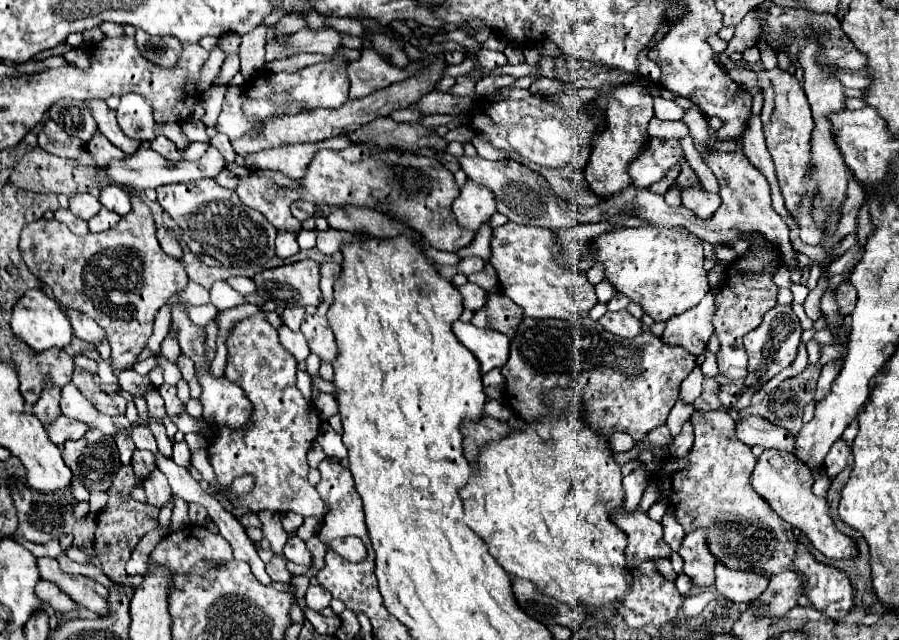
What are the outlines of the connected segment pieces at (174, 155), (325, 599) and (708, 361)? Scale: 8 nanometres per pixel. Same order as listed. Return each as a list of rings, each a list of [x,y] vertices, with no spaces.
[[[157,136],[157,138],[153,138],[151,142],[151,148],[155,150],[155,152],[159,152],[161,156],[165,156],[167,160],[171,160],[171,162],[179,162],[181,160],[181,156],[179,156],[179,150],[175,148],[175,144],[169,140],[169,138],[165,138],[165,136]]]
[[[309,586],[305,594],[305,602],[311,610],[323,610],[331,604],[331,594],[323,586]]]
[[[705,348],[703,356],[705,356],[705,362],[701,364],[701,370],[703,370],[703,374],[705,374],[705,376],[717,376],[717,374],[719,374],[719,370],[717,370],[715,354],[713,354],[713,352],[709,352],[709,350]]]

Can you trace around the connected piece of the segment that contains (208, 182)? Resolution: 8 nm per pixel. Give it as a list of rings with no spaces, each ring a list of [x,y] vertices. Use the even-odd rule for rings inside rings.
[[[205,178],[189,184],[167,184],[157,188],[157,202],[161,208],[177,222],[177,226],[203,246],[203,252],[219,260],[223,266],[247,268],[263,266],[275,256],[275,236],[277,230],[267,222],[267,218],[241,204],[235,190],[221,188],[215,180]]]

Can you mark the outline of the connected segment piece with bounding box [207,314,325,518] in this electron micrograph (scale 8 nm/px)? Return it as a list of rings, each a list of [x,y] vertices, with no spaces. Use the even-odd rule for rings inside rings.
[[[261,314],[235,324],[235,328],[231,330],[231,334],[227,338],[227,350],[229,350],[229,358],[227,358],[227,366],[225,366],[225,376],[243,388],[247,398],[253,404],[253,414],[251,414],[251,422],[249,422],[247,430],[217,430],[211,436],[207,454],[209,454],[209,464],[213,466],[215,476],[217,476],[221,496],[225,496],[235,508],[247,508],[249,512],[261,512],[261,510],[297,512],[301,516],[323,518],[325,502],[317,494],[315,486],[311,486],[307,480],[307,472],[309,472],[307,450],[319,434],[321,420],[319,420],[319,414],[315,410],[311,410],[311,406],[303,400],[301,392],[295,386],[297,362],[295,362],[293,354],[281,346],[277,330]],[[245,474],[255,478],[255,486],[251,492],[235,496],[229,490],[229,486],[233,484],[235,478],[241,478]]]

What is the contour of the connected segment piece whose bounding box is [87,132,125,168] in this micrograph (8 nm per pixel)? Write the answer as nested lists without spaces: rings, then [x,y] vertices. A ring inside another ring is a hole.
[[[97,132],[97,134],[93,136],[93,140],[89,140],[87,152],[89,152],[91,158],[95,160],[95,164],[101,166],[101,168],[103,168],[105,164],[109,164],[111,160],[123,160],[123,158],[125,158],[125,154],[123,154],[115,144],[111,144],[101,132]]]

